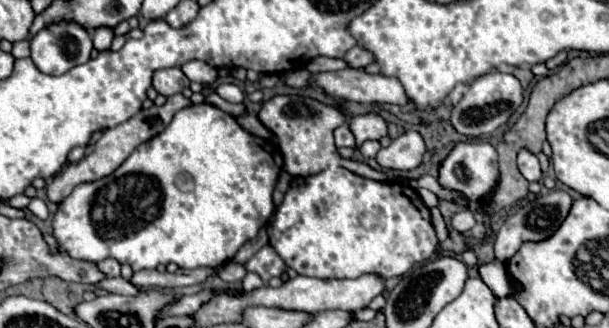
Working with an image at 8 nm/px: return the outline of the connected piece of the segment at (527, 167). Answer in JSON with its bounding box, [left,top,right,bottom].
[518,147,542,181]

